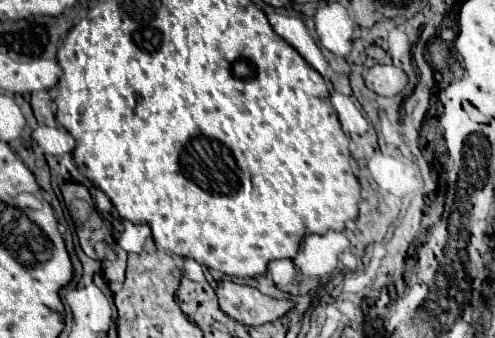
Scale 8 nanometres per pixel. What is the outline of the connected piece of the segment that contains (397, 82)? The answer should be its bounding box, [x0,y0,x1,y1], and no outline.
[365,63,407,97]

